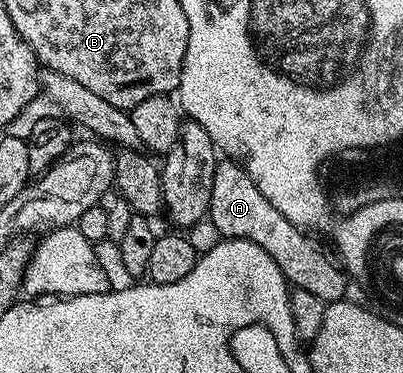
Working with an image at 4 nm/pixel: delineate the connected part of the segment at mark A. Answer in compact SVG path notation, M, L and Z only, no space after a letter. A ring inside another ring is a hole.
M220 160L214 172L214 188L210 188L210 204L208 218L224 238L241 238L258 244L278 264L282 276L288 281L289 287L306 288L313 296L318 296L325 304L339 302L343 299L350 278L335 261L331 262L314 243L309 235L299 226L290 224L270 200L250 180L247 170L240 163L231 160Z

